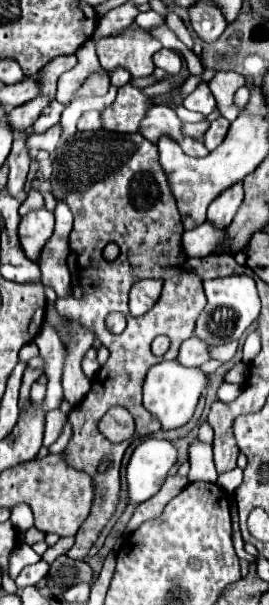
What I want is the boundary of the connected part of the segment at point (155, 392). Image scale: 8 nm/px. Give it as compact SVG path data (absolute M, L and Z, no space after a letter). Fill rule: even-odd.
M177 361L157 363L147 371L143 383L143 407L161 423L163 431L177 429L191 419L205 385L207 385L207 375L197 367L183 367Z

